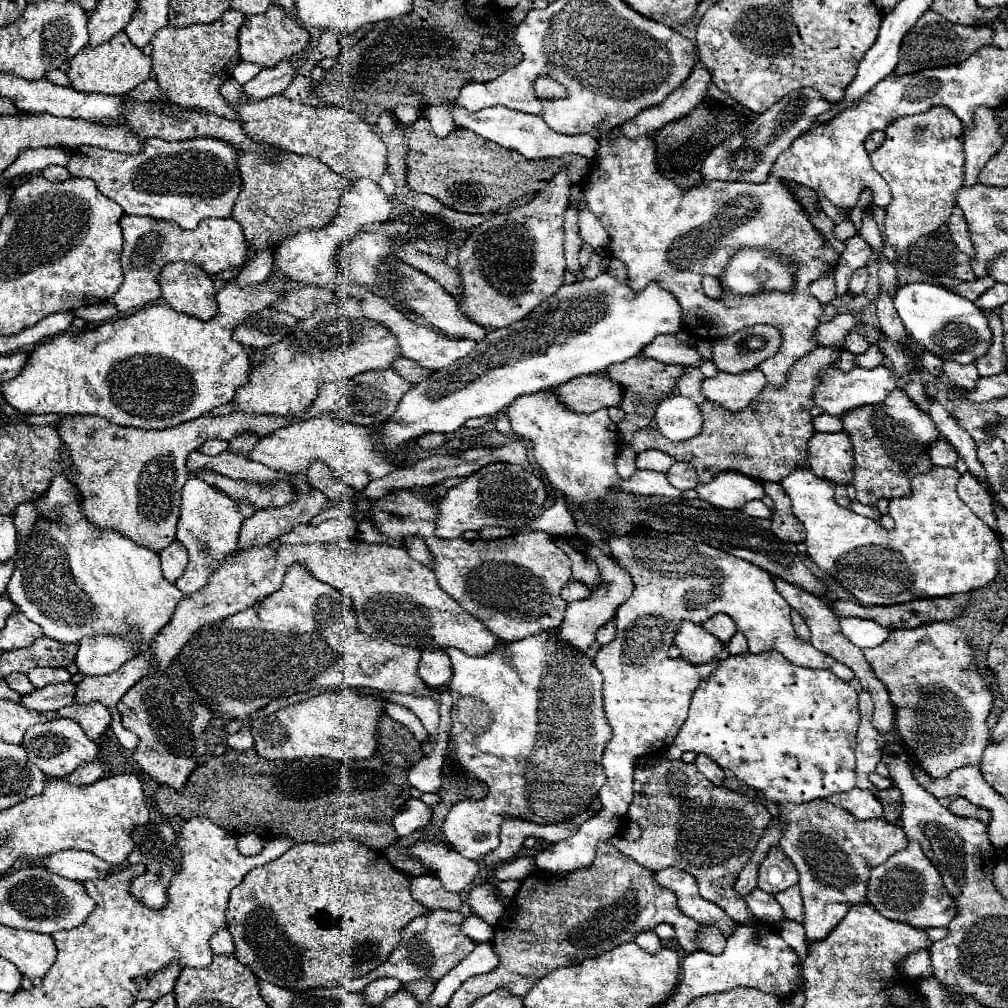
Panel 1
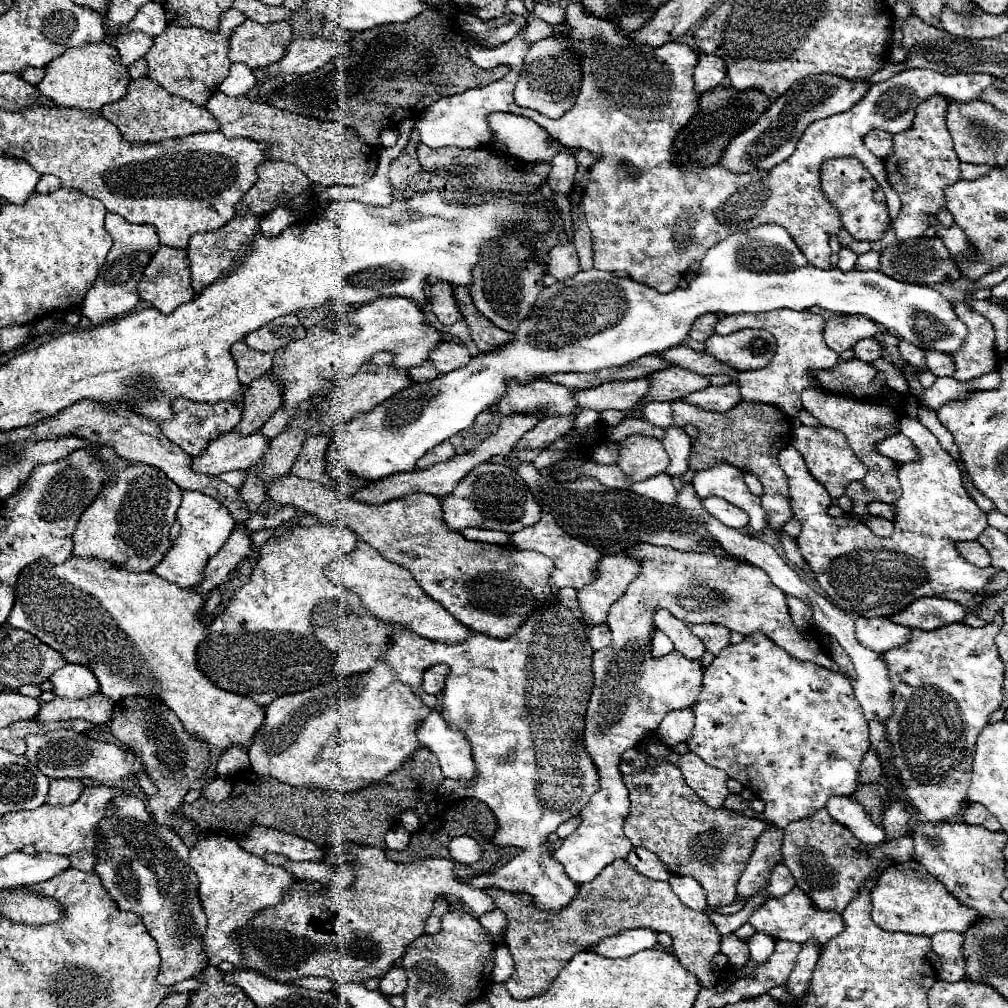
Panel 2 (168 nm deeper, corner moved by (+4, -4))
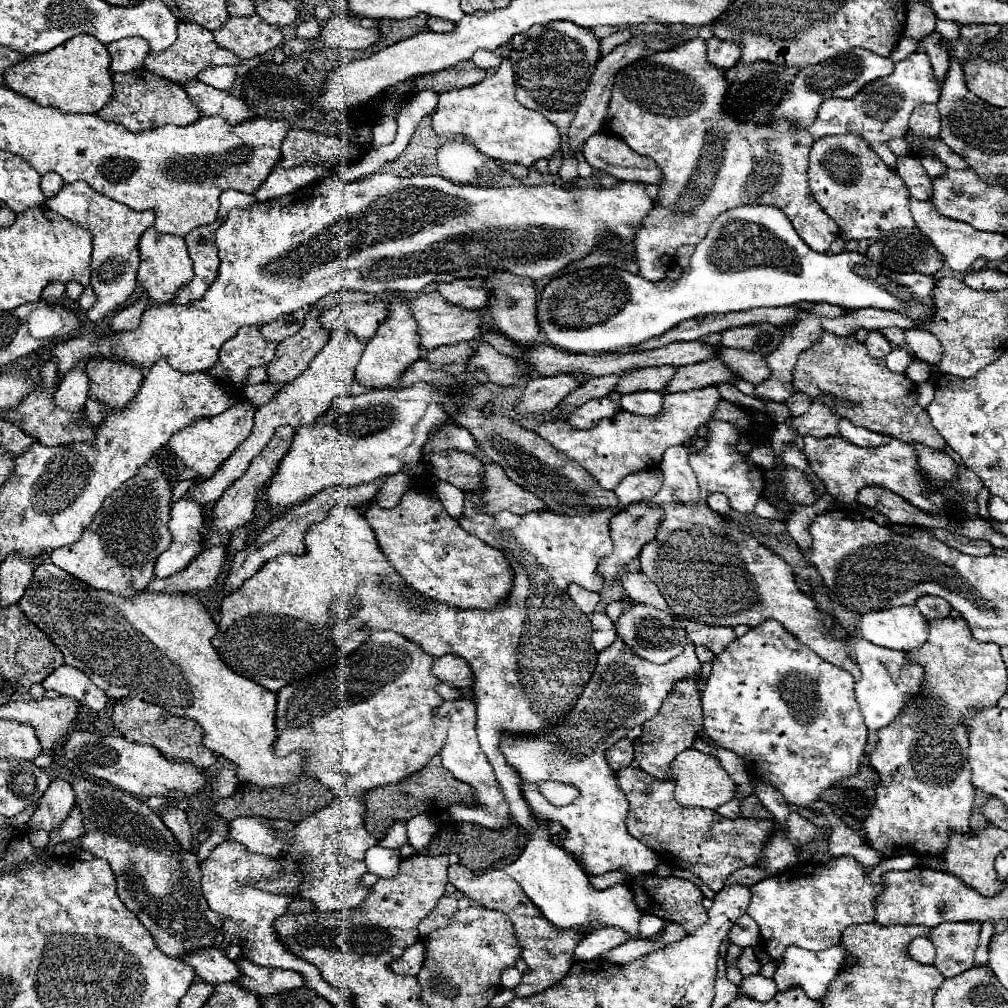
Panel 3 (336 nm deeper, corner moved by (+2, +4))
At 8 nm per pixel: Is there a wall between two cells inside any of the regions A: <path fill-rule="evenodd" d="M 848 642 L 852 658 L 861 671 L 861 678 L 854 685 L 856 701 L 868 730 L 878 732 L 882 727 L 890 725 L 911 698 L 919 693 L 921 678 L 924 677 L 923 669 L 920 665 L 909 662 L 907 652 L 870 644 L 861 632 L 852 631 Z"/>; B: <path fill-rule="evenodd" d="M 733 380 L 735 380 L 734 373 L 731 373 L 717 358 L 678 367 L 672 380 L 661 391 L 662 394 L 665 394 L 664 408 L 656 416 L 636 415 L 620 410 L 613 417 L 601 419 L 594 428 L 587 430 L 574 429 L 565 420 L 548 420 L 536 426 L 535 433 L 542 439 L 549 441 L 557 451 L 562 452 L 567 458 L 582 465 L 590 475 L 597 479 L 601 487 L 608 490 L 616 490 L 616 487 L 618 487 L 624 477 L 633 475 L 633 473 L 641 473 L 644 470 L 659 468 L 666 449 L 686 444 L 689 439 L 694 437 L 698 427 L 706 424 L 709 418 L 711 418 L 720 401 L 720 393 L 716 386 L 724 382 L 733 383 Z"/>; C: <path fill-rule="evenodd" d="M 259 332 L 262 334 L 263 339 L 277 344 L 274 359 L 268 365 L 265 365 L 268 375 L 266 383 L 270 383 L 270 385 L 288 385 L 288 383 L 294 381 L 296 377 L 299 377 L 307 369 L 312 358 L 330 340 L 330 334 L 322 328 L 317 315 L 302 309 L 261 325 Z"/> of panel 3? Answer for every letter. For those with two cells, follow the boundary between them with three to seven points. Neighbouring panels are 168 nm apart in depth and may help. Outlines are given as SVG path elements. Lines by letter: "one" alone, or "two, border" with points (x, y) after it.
A: one
B: two, border (716, 385), (709, 384), (700, 388), (665, 394)
C: two, border (307, 311), (299, 331), (286, 336), (276, 343)

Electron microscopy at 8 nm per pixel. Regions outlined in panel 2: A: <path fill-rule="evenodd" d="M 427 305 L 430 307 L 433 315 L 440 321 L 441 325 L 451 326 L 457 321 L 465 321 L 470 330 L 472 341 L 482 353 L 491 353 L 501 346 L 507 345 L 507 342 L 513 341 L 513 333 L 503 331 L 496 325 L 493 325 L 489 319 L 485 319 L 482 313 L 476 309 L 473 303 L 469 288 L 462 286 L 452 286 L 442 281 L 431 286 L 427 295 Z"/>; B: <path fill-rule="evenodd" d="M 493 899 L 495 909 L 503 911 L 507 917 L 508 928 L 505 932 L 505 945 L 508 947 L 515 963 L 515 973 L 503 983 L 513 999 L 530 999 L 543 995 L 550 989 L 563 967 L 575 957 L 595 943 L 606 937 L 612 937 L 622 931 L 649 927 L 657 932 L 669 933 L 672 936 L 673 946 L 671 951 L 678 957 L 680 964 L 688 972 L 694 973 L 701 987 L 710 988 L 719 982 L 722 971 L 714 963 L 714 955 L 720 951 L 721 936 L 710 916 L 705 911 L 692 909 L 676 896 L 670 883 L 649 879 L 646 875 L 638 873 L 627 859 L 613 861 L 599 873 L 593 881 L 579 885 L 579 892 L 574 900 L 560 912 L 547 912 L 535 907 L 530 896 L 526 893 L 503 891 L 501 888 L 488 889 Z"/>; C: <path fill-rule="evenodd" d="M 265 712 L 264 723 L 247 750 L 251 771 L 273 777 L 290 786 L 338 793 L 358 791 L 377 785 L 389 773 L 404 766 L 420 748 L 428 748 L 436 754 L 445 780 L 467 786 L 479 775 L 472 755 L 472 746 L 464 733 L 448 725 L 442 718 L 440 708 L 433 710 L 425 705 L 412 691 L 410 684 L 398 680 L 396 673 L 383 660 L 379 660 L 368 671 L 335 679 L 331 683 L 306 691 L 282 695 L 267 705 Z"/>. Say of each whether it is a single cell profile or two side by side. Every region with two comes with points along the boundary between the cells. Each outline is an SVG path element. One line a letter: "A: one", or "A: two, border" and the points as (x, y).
A: two, border (454, 286), (455, 302), (463, 320)
B: one
C: two, border (433, 710), (416, 729), (416, 738), (423, 747)

